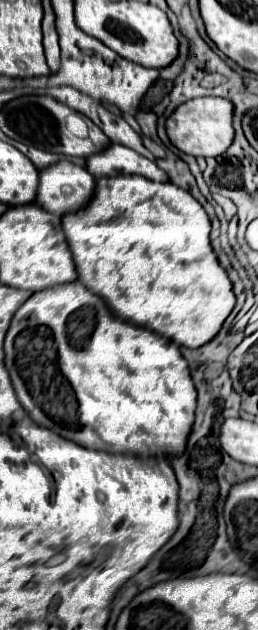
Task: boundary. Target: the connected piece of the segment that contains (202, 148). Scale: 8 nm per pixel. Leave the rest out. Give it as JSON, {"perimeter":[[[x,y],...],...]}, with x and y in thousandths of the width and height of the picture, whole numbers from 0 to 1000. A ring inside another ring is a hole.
{"perimeter":[[[775,154],[705,163],[651,189],[643,211],[674,233],[744,249],[829,249],[860,246],[907,221],[899,205],[899,163],[853,154]]]}

